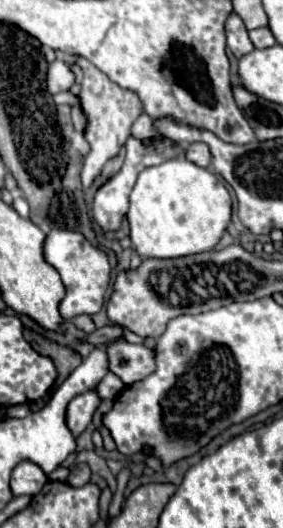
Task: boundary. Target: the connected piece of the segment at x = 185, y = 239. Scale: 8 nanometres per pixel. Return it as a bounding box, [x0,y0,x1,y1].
[129,159,231,259]

